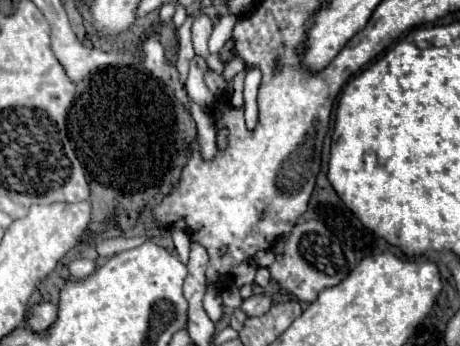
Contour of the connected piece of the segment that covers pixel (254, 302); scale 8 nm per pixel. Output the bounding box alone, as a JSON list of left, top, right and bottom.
[240,293,272,317]

